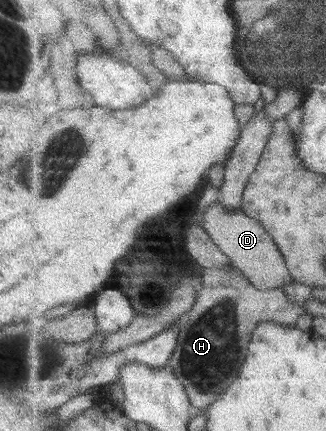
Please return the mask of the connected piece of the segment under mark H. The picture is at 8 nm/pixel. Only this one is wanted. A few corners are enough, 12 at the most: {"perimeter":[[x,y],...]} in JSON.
{"perimeter":[[238,268],[201,285],[168,365],[205,413],[238,377],[263,320],[308,313]]}

